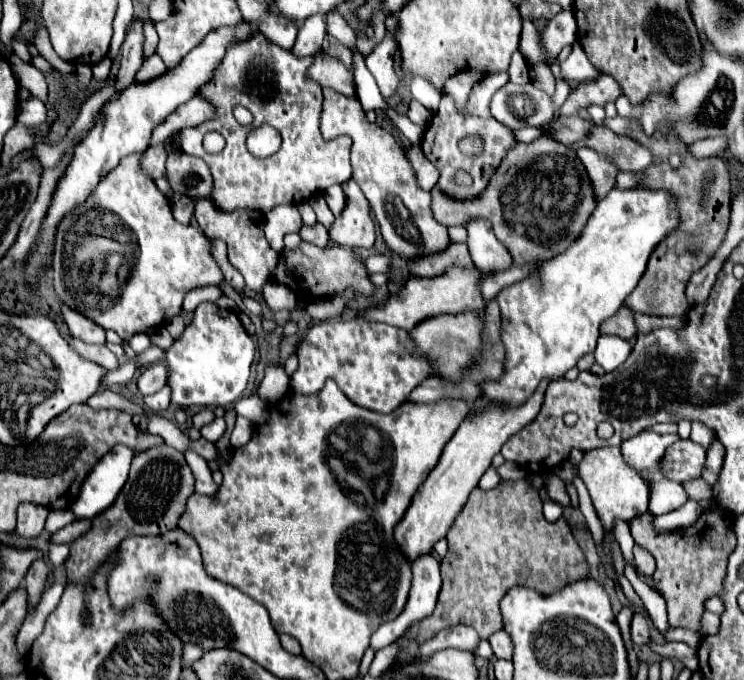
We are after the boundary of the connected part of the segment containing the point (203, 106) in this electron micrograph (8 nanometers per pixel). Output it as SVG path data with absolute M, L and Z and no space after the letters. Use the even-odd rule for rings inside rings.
M194 97L192 101L186 101L184 105L178 105L174 109L174 113L170 117L166 117L162 121L162 125L158 125L154 131L152 131L152 137L150 137L150 147L154 145L162 145L172 133L180 131L180 129L186 129L186 127L196 127L200 125L202 121L210 119L214 115L210 103L206 103L204 99L200 97Z

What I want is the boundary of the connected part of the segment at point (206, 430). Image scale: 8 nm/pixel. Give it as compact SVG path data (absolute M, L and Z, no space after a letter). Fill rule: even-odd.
M214 419L210 425L206 425L206 427L200 429L202 437L208 439L210 443L216 443L218 439L222 439L224 431L226 431L226 423L224 423L224 419Z

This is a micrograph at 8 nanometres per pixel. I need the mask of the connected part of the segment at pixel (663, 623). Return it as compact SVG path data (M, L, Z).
M624 563L624 575L632 583L634 591L640 595L654 627L660 631L660 635L666 635L670 625L666 619L666 601L662 599L662 595L656 589L650 589L650 585L646 585L642 579L638 579L638 575L634 575L634 569L628 563Z

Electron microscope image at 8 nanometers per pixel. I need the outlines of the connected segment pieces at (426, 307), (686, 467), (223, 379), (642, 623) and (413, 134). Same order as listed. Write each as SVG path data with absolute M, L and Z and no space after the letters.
M450 267L446 269L442 275L438 277L430 277L430 279L408 279L406 285L402 287L400 293L390 295L388 303L380 309L366 309L360 311L358 315L368 319L368 321L380 321L380 323L388 323L392 327L398 329L406 329L410 331L412 327L416 327L416 323L430 319L430 317L438 317L438 315L454 315L454 313L464 313L464 311L482 311L486 307L486 299L482 297L480 291L480 283L486 277L486 273L482 273L476 267Z
M690 439L676 441L666 449L666 455L660 463L660 471L664 473L664 477L682 483L700 477L704 459L706 451L700 445L692 443Z
M200 303L194 311L192 323L166 351L170 367L168 385L172 389L170 407L228 407L232 405L248 385L250 365L256 353L256 345L242 327L234 311L226 311L226 317L214 303Z
M636 613L632 619L632 641L638 647L650 641L650 621L644 613Z
M394 115L392 121L394 121L394 125L400 129L400 133L402 133L402 135L412 143L412 145L420 145L420 137L424 135L424 127L412 123L406 115L404 115L404 117Z

